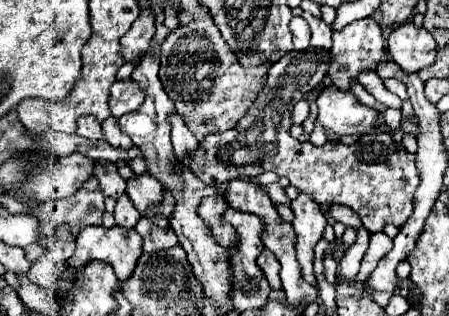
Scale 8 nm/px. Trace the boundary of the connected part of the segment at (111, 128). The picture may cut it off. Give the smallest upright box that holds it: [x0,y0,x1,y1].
[101,116,133,148]

